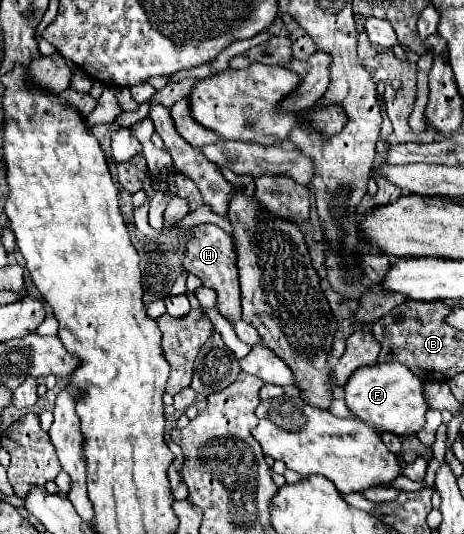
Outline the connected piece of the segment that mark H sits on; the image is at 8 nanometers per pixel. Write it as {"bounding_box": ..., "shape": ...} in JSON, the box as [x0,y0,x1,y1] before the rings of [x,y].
{"bounding_box":[184,224,262,346],"shape":[[[200,224],[190,230],[190,240],[186,244],[186,260],[184,268],[198,276],[204,286],[212,288],[218,294],[218,312],[234,326],[238,338],[250,346],[262,344],[262,338],[258,336],[258,330],[242,320],[242,306],[240,306],[240,280],[238,280],[238,266],[236,266],[236,246],[232,234],[224,232],[222,228],[214,224]]]}

